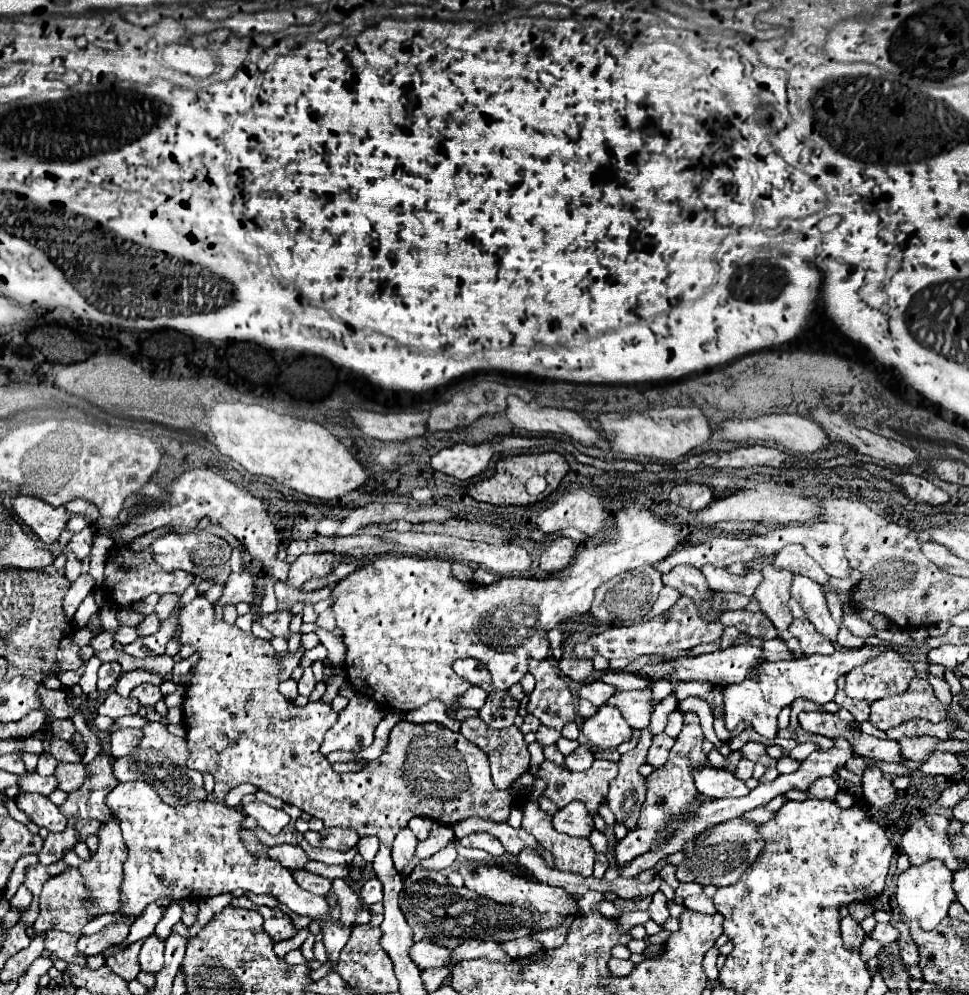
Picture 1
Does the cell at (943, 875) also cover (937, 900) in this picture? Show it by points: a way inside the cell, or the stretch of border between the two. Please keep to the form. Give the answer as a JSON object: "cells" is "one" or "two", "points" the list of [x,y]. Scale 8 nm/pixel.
{"cells":"one","points":[[941,887]]}

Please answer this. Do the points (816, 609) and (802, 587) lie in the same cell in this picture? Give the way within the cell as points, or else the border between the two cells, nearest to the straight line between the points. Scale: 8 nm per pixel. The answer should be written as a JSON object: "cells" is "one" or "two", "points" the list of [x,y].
{"cells":"one","points":[[815,599]]}

